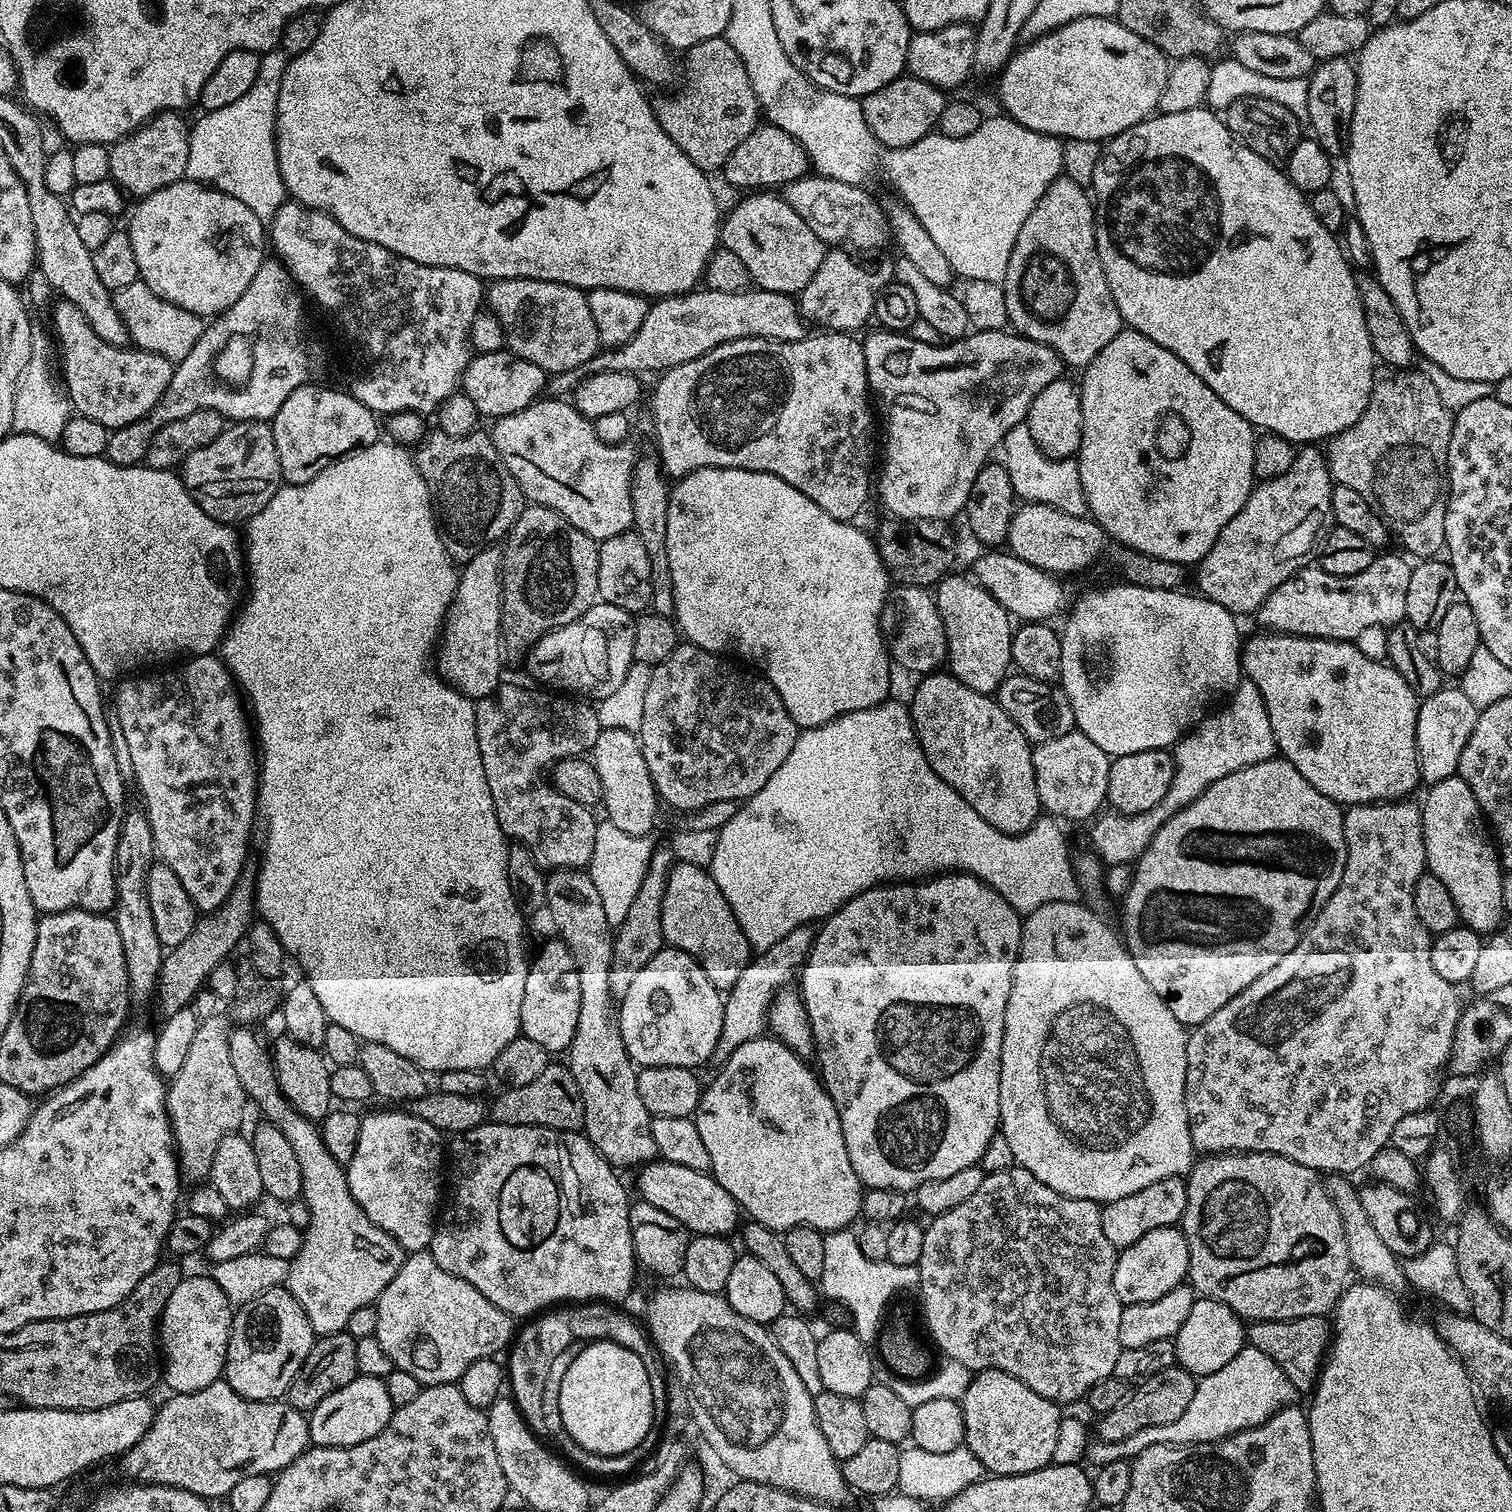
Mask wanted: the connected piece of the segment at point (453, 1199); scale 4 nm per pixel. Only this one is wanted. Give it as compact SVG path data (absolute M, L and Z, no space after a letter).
M485 1122L474 1126L474 1130L455 1133L452 1140L452 1177L446 1180L446 1199L442 1204L433 1230L430 1251L434 1262L450 1274L470 1282L482 1298L494 1302L498 1310L513 1318L532 1318L553 1306L564 1306L569 1302L603 1302L619 1305L632 1292L638 1265L634 1254L634 1242L630 1234L630 1197L619 1180L617 1169L605 1160L604 1155L579 1131L559 1132L553 1128L538 1126L506 1126Z

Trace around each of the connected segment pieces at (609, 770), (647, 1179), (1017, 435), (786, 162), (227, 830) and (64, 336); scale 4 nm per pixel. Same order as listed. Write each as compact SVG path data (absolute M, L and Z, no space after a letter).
M602 728L590 751L590 759L602 781L602 809L604 808L603 815L606 820L618 826L623 833L632 836L649 835L656 824L656 811L662 808L662 804L650 778L650 770L646 770L646 758L642 758L637 733L624 729Z
M657 1158L643 1165L636 1174L639 1199L650 1202L650 1206L658 1206L658 1210L666 1210L670 1218L678 1218L678 1222L682 1222L682 1226L686 1226L689 1233L731 1237L736 1223L737 1228L741 1223L740 1205L708 1172L690 1170L687 1166L678 1166L669 1160Z
M1027 423L1014 426L1014 430L1010 430L1010 434L1006 434L1002 445L1003 452L1004 469L1010 474L1010 482L1021 501L1054 506L1066 514L1088 516L1088 503L1086 494L1082 490L1080 466L1075 459L1055 460L1042 454L1042 450L1034 442L1034 438L1030 438Z
M771 122L761 123L752 131L750 138L742 142L726 158L722 169L722 177L728 184L744 190L776 190L781 186L794 182L798 178L809 175L810 165L806 150L786 130L776 127Z
M205 654L185 660L188 661L173 672L156 672L153 676L136 674L121 679L115 685L114 716L122 724L130 750L134 784L140 787L144 799L142 811L150 822L156 855L178 874L178 882L190 894L197 913L207 914L226 902L247 865L244 863L252 840L252 822L258 818L258 748L245 701L223 659L216 654Z
M57 299L51 305L51 312L52 328L56 331L54 344L60 347L58 368L62 373L62 384L71 407L79 415L94 418L94 422L102 422L102 426L115 430L138 422L154 410L162 394L166 394L166 386L170 386L173 361L135 346L119 348L110 346L110 342L102 342L102 338L90 330L82 310L78 310L74 302Z

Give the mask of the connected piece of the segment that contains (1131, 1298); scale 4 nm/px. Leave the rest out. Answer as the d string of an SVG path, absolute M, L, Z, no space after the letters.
M1179 1227L1150 1230L1150 1234L1138 1238L1134 1246L1119 1249L1114 1266L1114 1294L1118 1294L1123 1305L1154 1302L1154 1298L1162 1298L1162 1294L1170 1294L1174 1286L1187 1281L1189 1262L1190 1250Z

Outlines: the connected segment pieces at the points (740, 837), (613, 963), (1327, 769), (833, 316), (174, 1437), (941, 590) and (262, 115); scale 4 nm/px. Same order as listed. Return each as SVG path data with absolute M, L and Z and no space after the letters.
M889 698L873 708L842 714L817 728L803 729L797 735L794 750L790 750L786 762L782 762L782 766L778 766L778 770L770 774L770 782L766 782L766 786L762 786L758 794L749 796L737 808L740 809L718 828L717 845L710 871L714 882L718 882L718 890L722 890L726 902L730 902L730 910L734 910L734 918L738 918L738 926L746 934L751 951L756 954L770 950L774 942L786 938L786 934L790 934L790 930L798 926L827 920L843 904L866 890L877 888L880 884L915 882L921 878L931 878L951 871L969 872L971 876L1002 894L1002 898L1006 898L1006 902L1010 902L1010 906L1014 906L1014 910L1021 914L1038 910L1038 906L1046 906L1050 902L1079 901L1082 896L1080 882L1076 880L1073 868L1074 858L1072 854L1068 854L1068 840L1059 828L1061 825L1055 819L1041 818L1029 826L1026 835L1011 836L1002 830L994 830L994 826L990 826L990 822L986 822L986 818L982 818L978 810L974 810L964 801L958 790L954 790L949 784L942 782L938 774L934 774L930 762L926 762L926 754L922 754L922 746L912 725L909 705L899 704L895 698Z
M656 846L650 858L642 886L638 889L633 902L630 903L626 916L620 925L614 928L612 937L612 953L610 954L610 994L613 1001L619 1002L630 990L634 974L642 971L642 966L654 958L666 941L662 934L662 898L666 896L666 878L670 878L670 870L674 863L671 847Z
M1271 630L1257 631L1257 636L1252 636L1243 641L1242 644L1242 672L1247 679L1258 686L1262 694L1262 702L1266 702L1266 710L1270 714L1270 730L1274 730L1276 747L1279 755L1283 759L1289 760L1318 790L1318 794L1326 794L1336 804L1341 806L1351 806L1354 804L1378 804L1381 802L1391 802L1393 800L1403 800L1411 797L1412 791L1416 787L1421 787L1420 767L1418 766L1418 750L1416 749L1416 723L1418 722L1418 710L1420 709L1420 700L1416 692L1398 674L1392 669L1391 664L1383 659L1371 660L1366 653L1359 647L1359 643L1351 640L1323 640L1313 636L1290 636L1287 632L1273 632Z
M832 246L825 251L818 274L814 274L814 278L810 278L798 293L800 314L809 325L817 324L817 329L829 332L852 334L857 331L855 328L873 319L876 299L885 286L893 283L894 264L891 259L880 260L877 264L859 264L855 258L851 251L840 246Z
M223 1378L197 1392L177 1392L169 1397L161 1408L159 1405L155 1409L150 1430L146 1430L140 1441L122 1457L129 1481L165 1484L167 1488L190 1490L190 1494L205 1498L224 1498L238 1478L250 1478L250 1474L279 1474L310 1442L307 1417L287 1401L251 1400L235 1392Z
M949 574L935 585L936 609L946 630L948 658L946 668L970 690L995 693L1004 677L1009 675L1012 663L1013 617L971 575Z
M283 50L263 53L254 86L230 106L222 110L204 112L188 133L190 158L186 162L185 177L216 188L230 198L238 198L257 218L271 222L274 214L286 203L282 174L278 170L276 153L276 111L278 90L282 90L282 74L286 74L289 55Z

